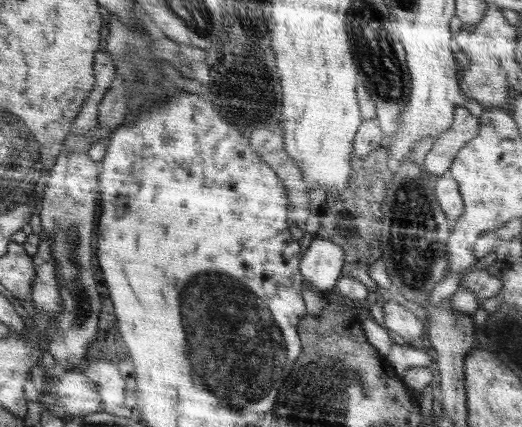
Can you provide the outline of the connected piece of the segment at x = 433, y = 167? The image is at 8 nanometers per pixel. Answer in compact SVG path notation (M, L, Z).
M464 105L454 109L452 124L440 138L434 142L432 149L425 156L423 166L434 177L451 170L453 160L459 151L479 133L480 118L472 115Z

